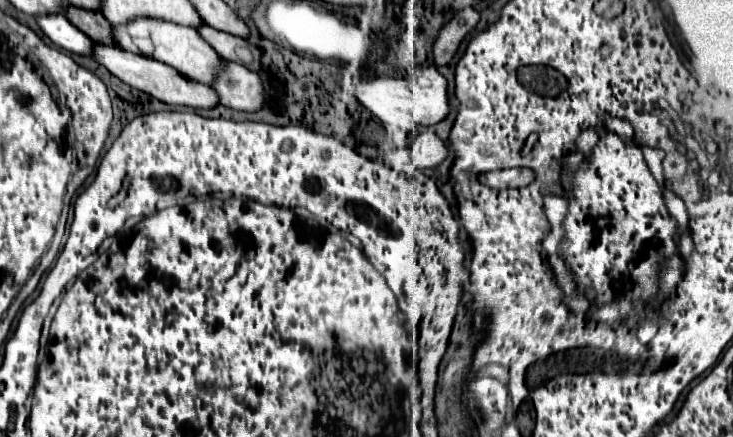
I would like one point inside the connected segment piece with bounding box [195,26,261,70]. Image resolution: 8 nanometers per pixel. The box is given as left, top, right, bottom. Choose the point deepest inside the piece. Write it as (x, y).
(230, 47)

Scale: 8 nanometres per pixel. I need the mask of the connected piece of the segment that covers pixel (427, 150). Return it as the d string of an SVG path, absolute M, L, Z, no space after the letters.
M425 132L417 136L411 144L411 150L413 150L413 162L419 170L433 168L447 156L445 144L433 132Z

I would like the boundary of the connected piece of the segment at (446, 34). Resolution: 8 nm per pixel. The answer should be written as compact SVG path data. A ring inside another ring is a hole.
M465 8L461 12L457 12L439 32L437 32L437 38L435 38L435 44L431 48L433 52L433 60L435 64L439 66L445 66L451 62L455 50L459 48L461 40L465 38L465 34L469 30L475 28L479 20L479 12L475 8Z

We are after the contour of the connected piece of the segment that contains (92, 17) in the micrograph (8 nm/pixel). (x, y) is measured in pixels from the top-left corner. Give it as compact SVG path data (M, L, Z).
M65 6L63 14L75 28L79 28L91 40L103 44L115 44L111 38L111 24L103 18L103 14L95 10L83 10L77 6Z

